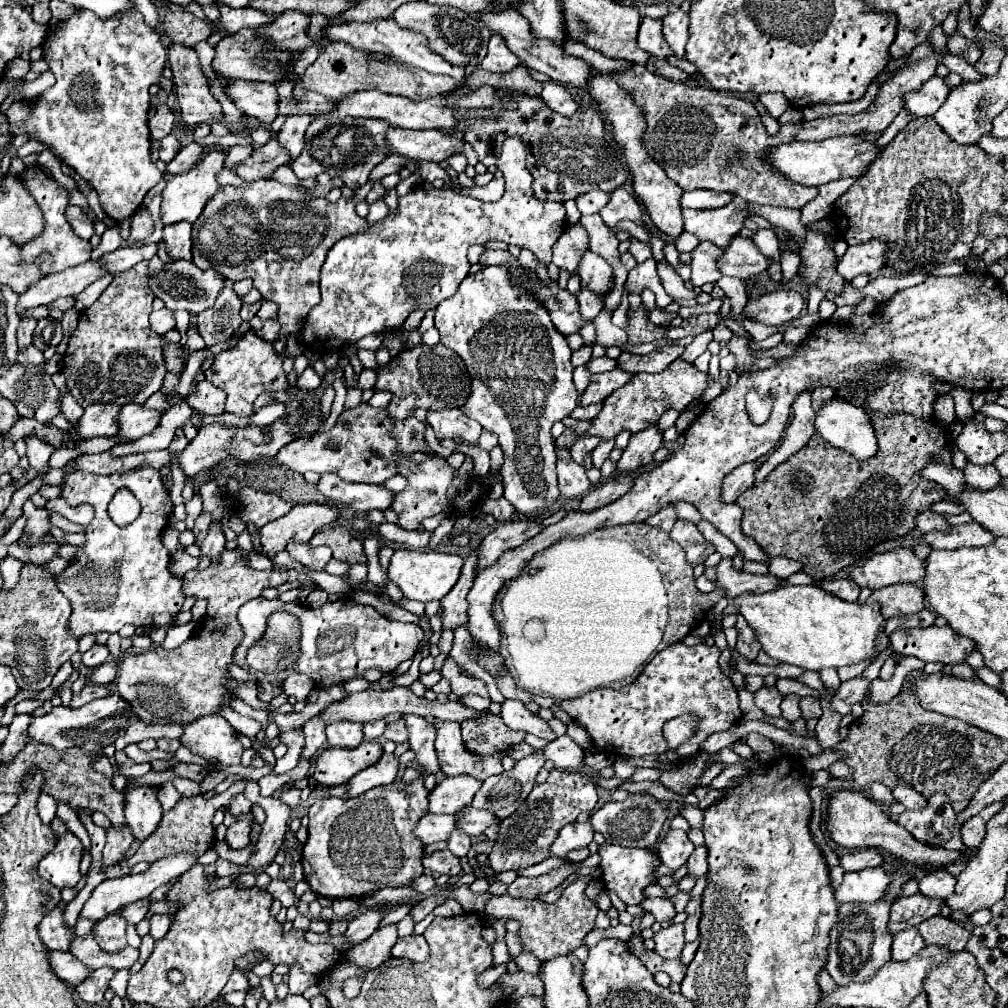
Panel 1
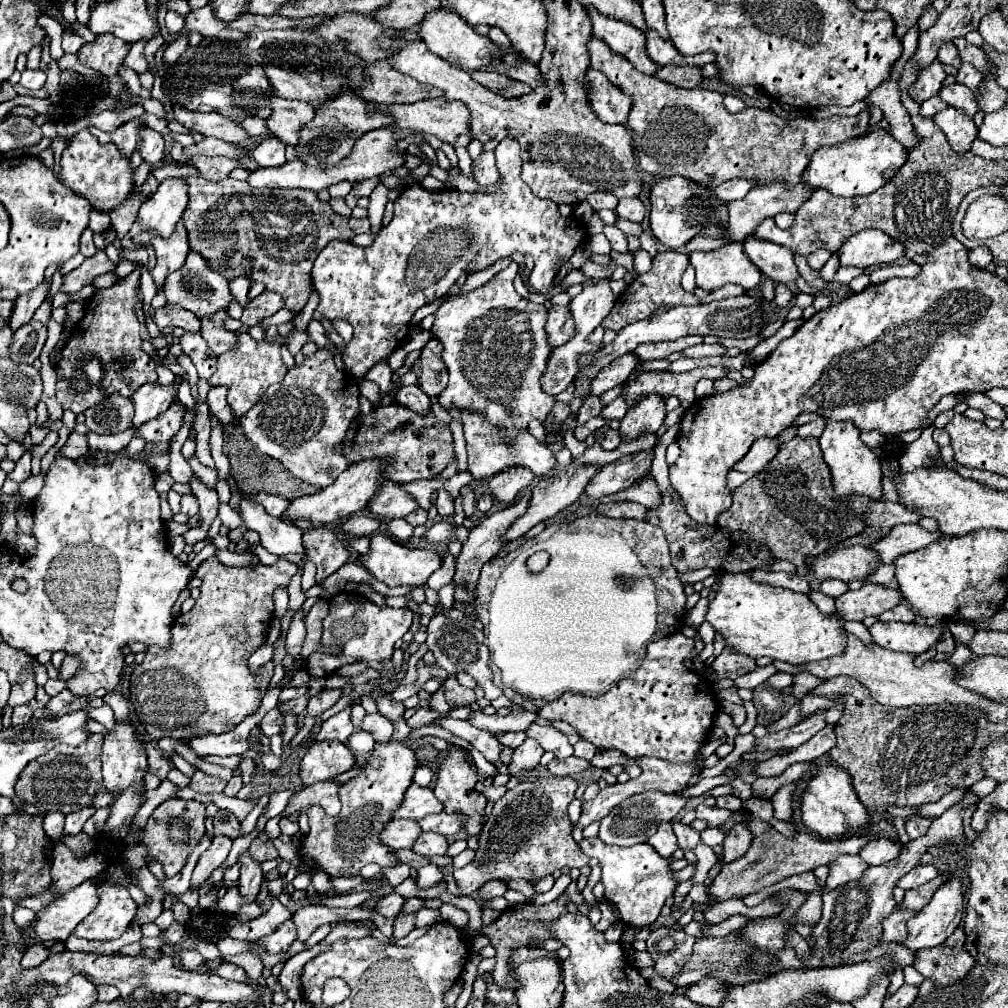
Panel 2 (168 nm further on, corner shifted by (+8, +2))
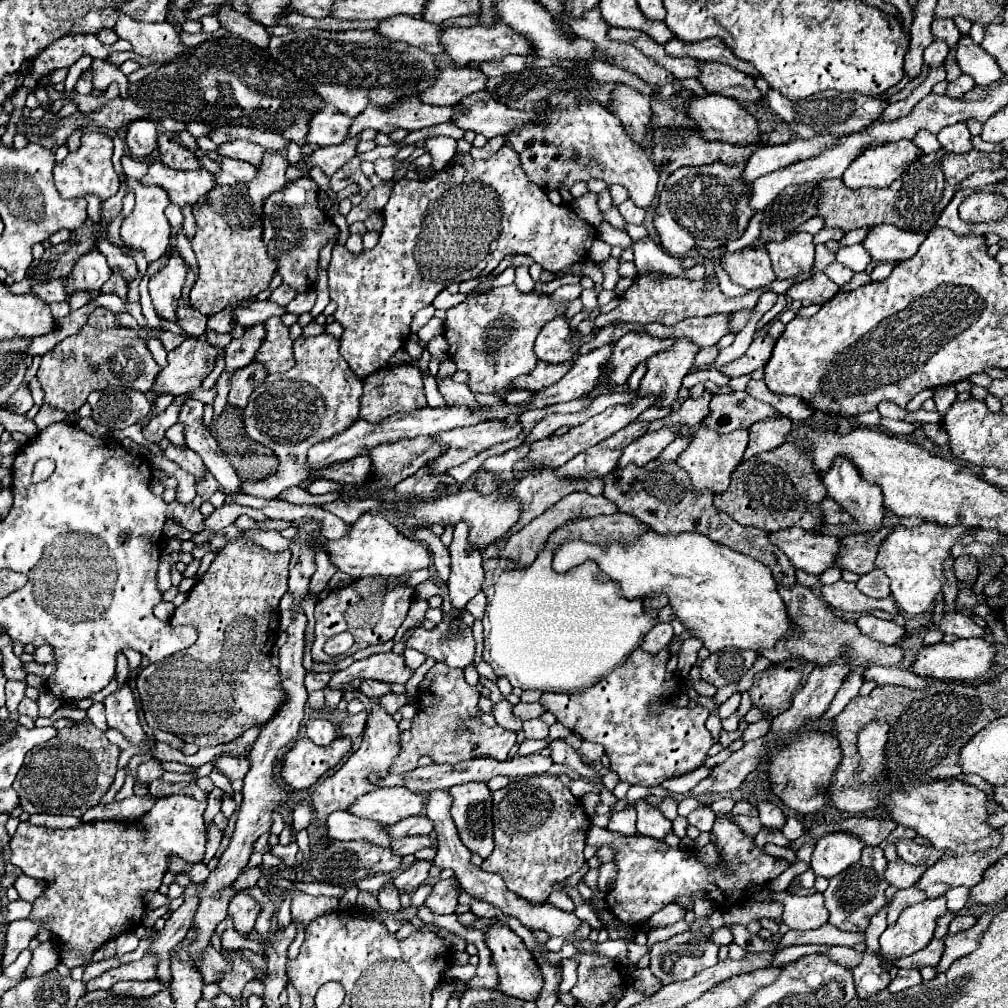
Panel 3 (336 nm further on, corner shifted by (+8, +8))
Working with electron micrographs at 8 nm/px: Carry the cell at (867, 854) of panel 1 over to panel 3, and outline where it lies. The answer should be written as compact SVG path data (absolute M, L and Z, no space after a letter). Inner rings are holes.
M898 841L896 851L902 861L912 865L924 865L924 867L932 867L944 855L942 851L936 851L936 847L932 845L918 845L914 841Z

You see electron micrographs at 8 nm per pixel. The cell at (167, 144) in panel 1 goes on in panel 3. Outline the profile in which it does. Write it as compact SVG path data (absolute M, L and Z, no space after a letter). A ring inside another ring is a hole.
M142 119L140 123L132 123L132 127L128 127L126 139L124 139L126 149L136 159L148 157L156 149L156 135L158 135L156 123L148 121L148 119Z

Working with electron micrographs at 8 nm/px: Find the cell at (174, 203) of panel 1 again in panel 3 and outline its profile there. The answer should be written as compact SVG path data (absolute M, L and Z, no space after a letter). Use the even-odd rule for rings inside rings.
M128 179L128 187L136 193L136 207L134 211L124 219L122 229L120 229L120 239L126 249L130 251L140 251L144 253L146 261L152 263L160 259L168 251L168 241L170 241L170 223L164 215L164 207L170 203L166 191L162 187L142 187L138 181Z

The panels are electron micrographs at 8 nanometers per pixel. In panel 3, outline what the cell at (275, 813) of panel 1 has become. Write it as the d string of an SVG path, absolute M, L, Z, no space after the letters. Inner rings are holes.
M236 893L236 897L230 901L230 907L228 907L228 915L232 917L234 929L242 937L248 937L254 931L254 923L260 911L262 911L262 905L244 893Z

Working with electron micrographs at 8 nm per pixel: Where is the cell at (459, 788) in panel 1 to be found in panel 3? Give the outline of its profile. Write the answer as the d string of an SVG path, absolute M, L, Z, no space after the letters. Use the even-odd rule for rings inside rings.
M388 787L362 795L360 799L356 799L356 803L352 803L352 807L348 807L348 813L384 825L394 825L400 819L422 813L424 803L424 795L416 795L404 787Z

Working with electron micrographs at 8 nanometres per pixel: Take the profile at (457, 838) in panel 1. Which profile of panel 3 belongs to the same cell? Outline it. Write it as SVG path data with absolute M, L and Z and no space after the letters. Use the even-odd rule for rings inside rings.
M402 837L402 839L396 839L392 843L392 851L396 851L396 855L412 855L424 847L432 847L434 845L434 839L432 837Z

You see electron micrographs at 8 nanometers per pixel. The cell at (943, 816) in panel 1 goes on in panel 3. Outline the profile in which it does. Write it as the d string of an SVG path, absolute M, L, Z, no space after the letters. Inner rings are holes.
M898 825L898 827L896 827L888 837L892 839L892 845L894 845L894 843L896 843L896 839L914 839L914 837L916 837L916 831L914 831L914 829L910 829L910 827Z

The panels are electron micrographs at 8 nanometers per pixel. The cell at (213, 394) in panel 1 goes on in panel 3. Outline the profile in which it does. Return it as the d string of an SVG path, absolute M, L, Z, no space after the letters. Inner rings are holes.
M250 363L248 367L236 371L236 375L232 377L228 403L236 405L236 407L246 407L250 393L256 387L260 387L260 383L264 383L266 377L268 377L268 371L264 371L264 367L260 367L260 363Z

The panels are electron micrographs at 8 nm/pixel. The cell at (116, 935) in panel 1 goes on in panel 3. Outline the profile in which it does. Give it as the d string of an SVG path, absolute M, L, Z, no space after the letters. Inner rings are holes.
M168 795L160 797L154 807L142 815L138 821L98 821L82 823L74 829L44 829L36 827L30 821L22 821L10 839L12 857L10 863L18 865L24 875L40 879L46 883L42 895L32 903L30 917L32 921L42 921L44 927L52 933L60 961L68 967L82 967L92 963L94 951L106 941L134 931L144 915L144 895L148 891L158 891L162 877L168 871L168 861L172 855L184 859L186 863L200 863L206 851L204 819L202 813L206 803L200 803L186 795Z

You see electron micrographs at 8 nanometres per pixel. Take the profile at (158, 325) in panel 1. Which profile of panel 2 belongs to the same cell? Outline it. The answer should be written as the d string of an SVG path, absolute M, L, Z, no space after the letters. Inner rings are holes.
M164 305L160 309L154 309L154 317L152 319L158 325L158 329L182 327L184 331L200 331L200 319L194 313L184 311L180 307Z

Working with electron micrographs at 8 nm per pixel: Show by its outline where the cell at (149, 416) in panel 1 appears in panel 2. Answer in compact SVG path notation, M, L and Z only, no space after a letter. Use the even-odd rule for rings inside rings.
M176 377L170 387L162 387L160 383L146 383L140 389L136 389L136 393L132 393L134 427L138 427L150 419L156 419L160 413L164 413L170 407L180 381L182 381L182 377Z

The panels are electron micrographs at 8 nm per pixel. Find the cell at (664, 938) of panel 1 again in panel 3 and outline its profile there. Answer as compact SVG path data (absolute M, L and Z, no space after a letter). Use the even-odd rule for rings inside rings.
M684 931L650 949L650 969L664 983L686 981L718 963L718 945L698 931Z

